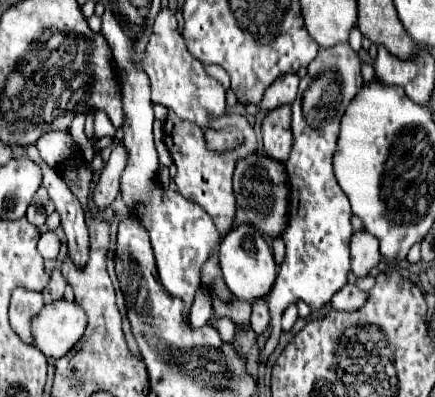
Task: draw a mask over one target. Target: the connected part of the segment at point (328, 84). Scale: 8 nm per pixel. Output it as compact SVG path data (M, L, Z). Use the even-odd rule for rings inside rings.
M337 44L333 48L321 48L319 54L311 60L311 64L307 66L307 76L301 78L299 94L297 94L295 102L291 104L295 144L293 144L289 160L285 162L285 170L287 170L287 178L289 178L289 220L287 220L287 228L281 234L281 238L285 242L285 258L279 266L277 282L267 298L267 304L271 310L271 336L267 340L267 352L273 352L279 342L281 316L287 306L303 300L315 312L315 310L323 308L325 304L329 304L333 294L347 284L347 274L351 270L349 240L353 236L353 228L351 228L353 214L351 214L347 196L343 194L343 190L339 188L339 184L333 176L331 158L333 158L333 152L337 146L341 118L343 118L349 102L357 96L357 92L361 88L363 88L363 80L361 80L359 56L351 50L349 44Z

